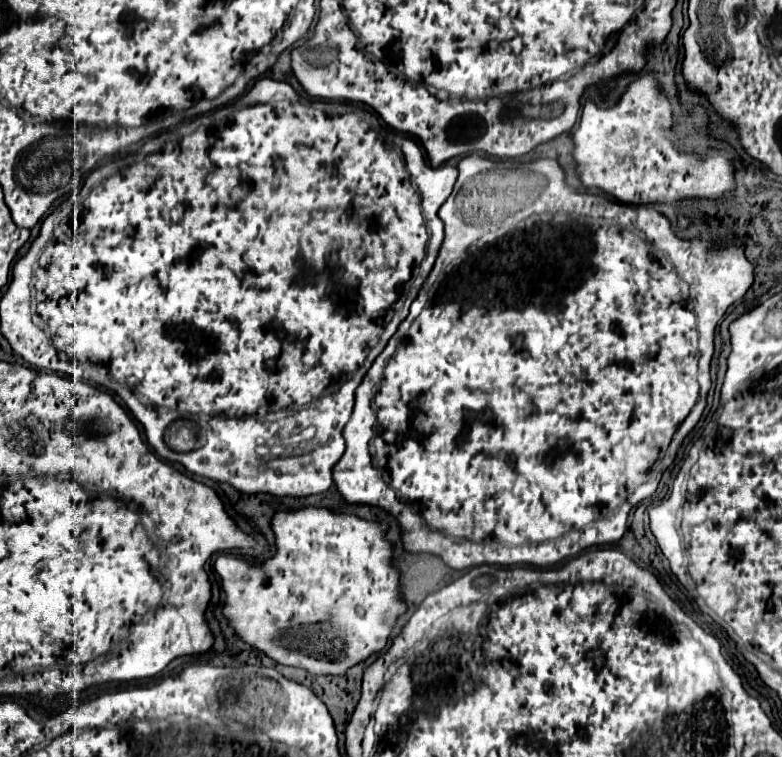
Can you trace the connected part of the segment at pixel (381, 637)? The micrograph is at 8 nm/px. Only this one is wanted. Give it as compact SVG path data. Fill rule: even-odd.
M305 507L297 511L279 511L273 517L273 531L277 539L277 553L273 559L249 563L245 559L221 555L215 561L215 571L221 575L227 595L223 613L237 635L277 663L301 667L317 675L343 675L371 653L381 651L387 645L397 617L407 609L399 599L399 571L391 565L393 547L385 539L385 523L371 523L355 515L337 515L329 509ZM299 587L317 589L317 593L307 591L297 595L295 589Z

